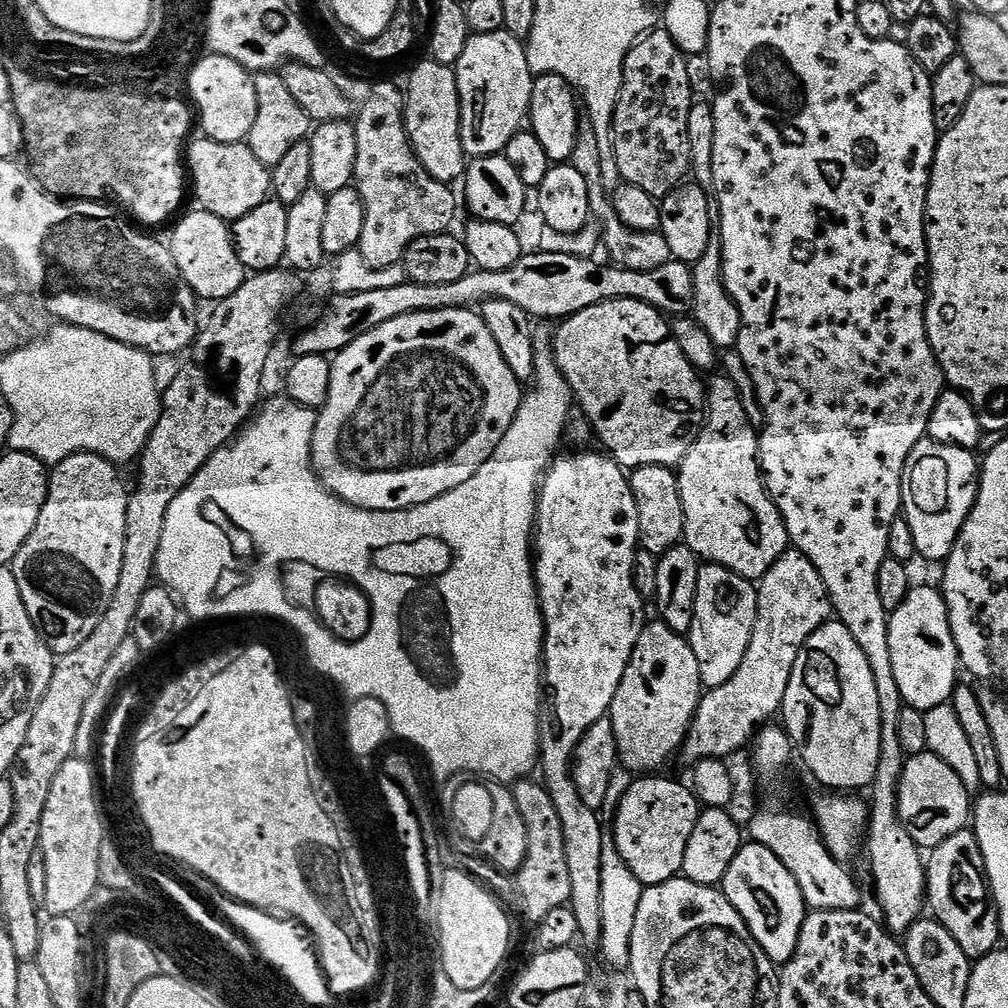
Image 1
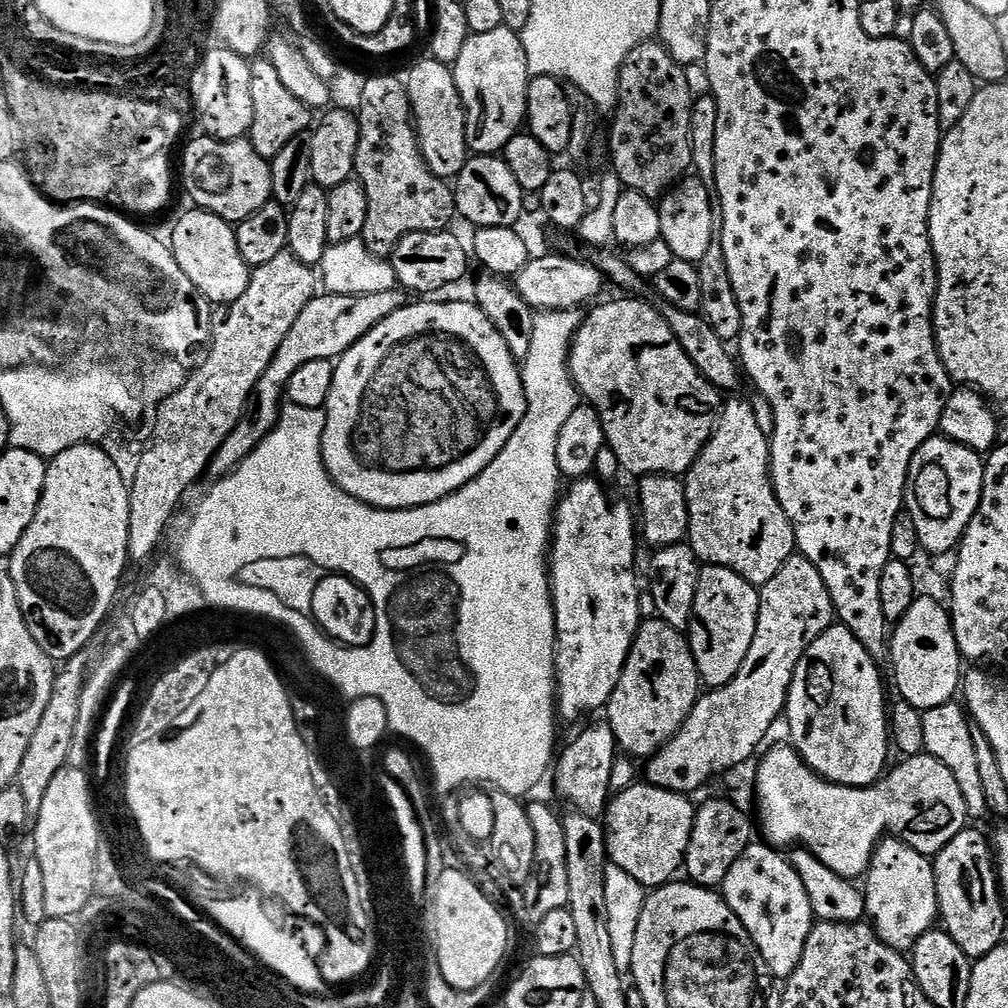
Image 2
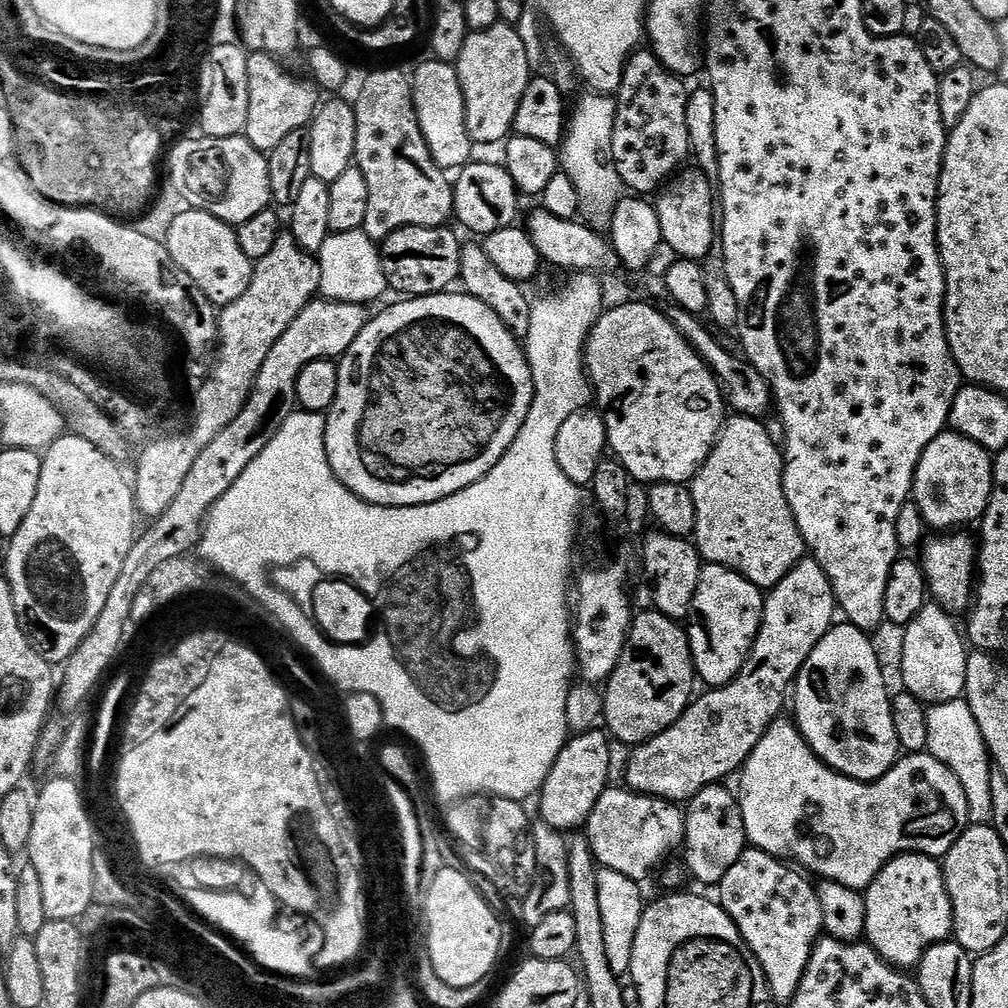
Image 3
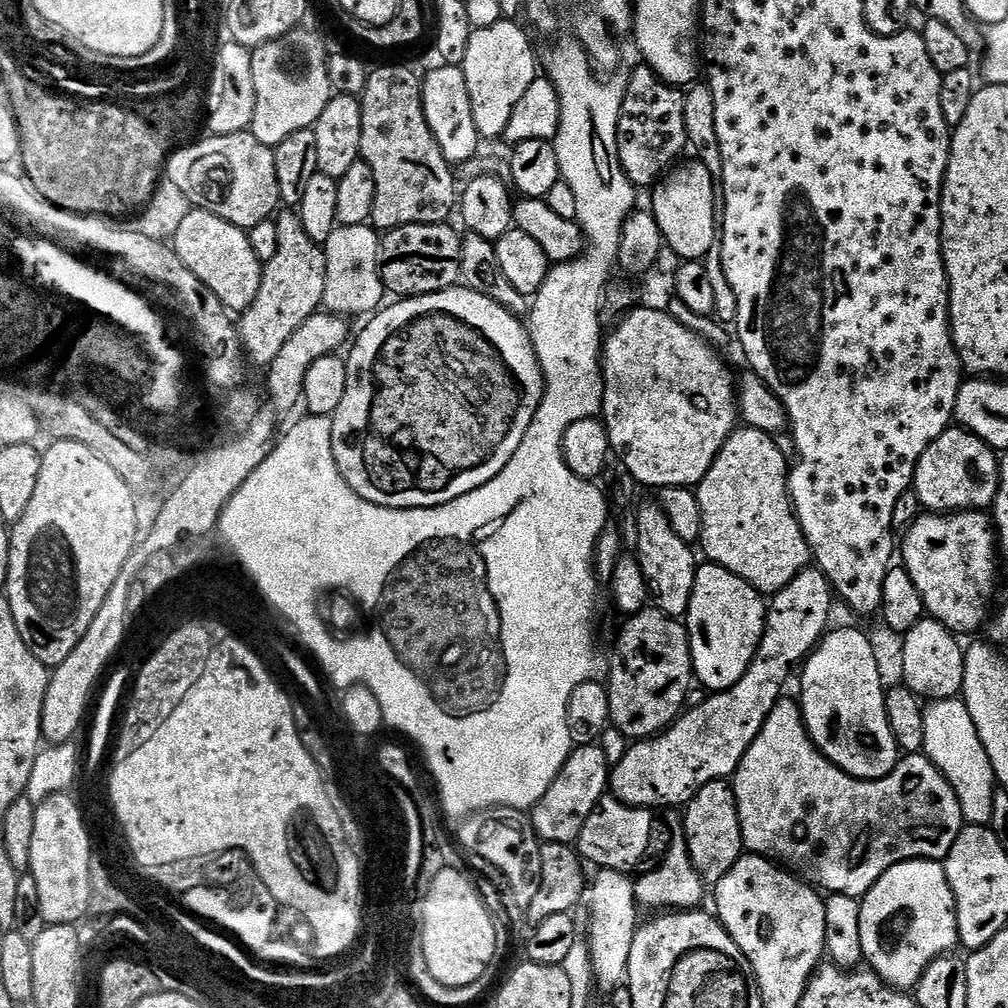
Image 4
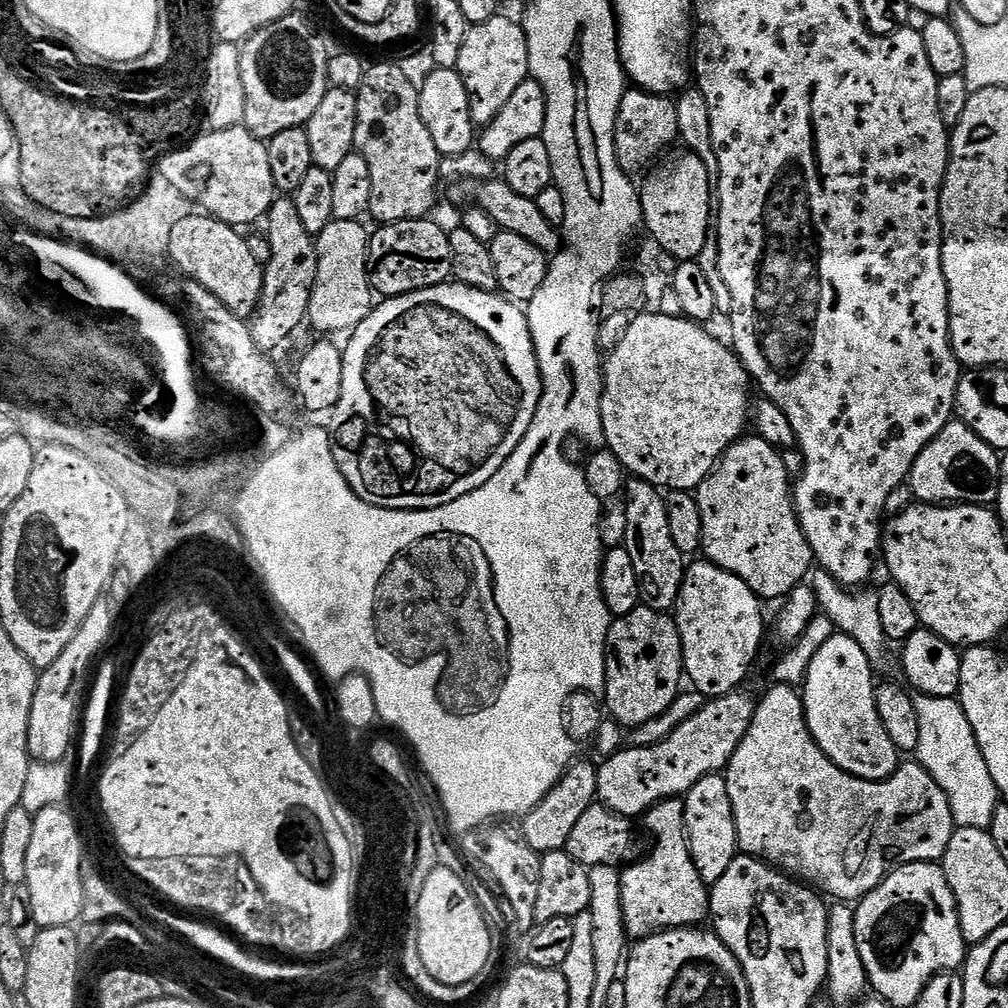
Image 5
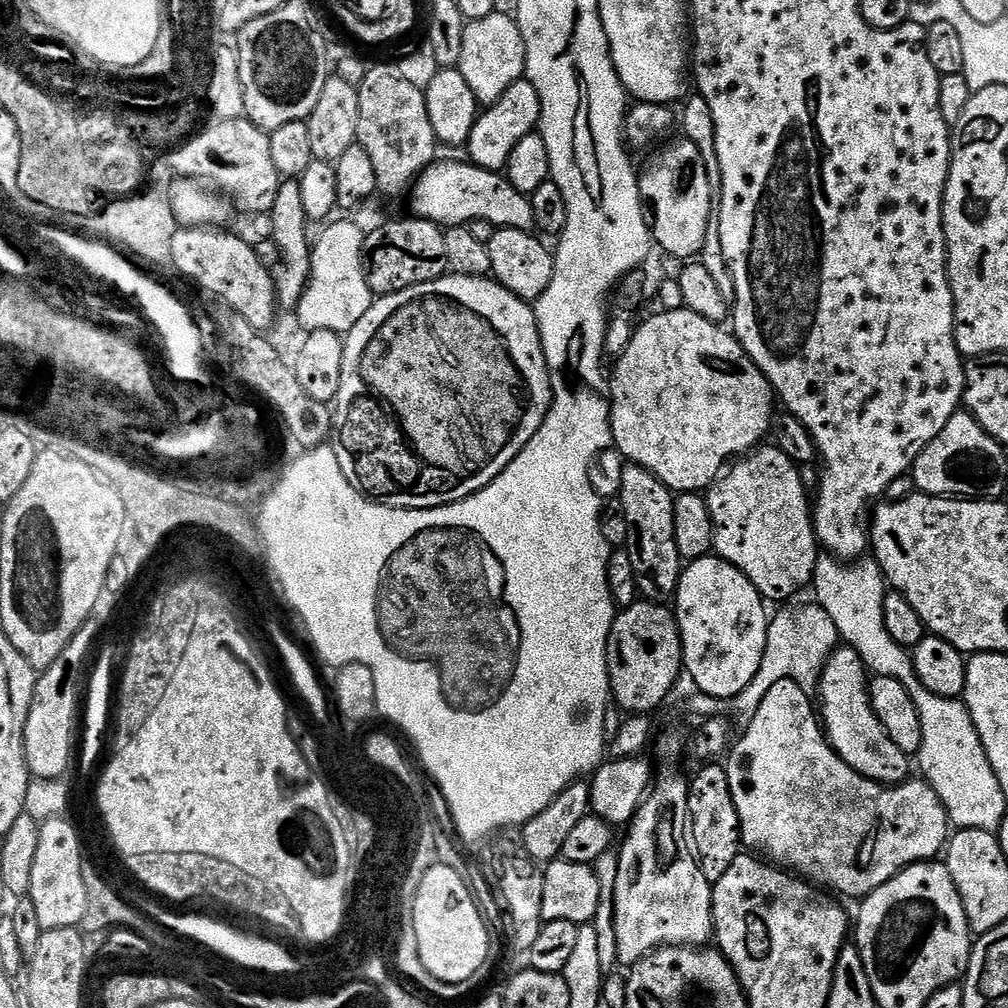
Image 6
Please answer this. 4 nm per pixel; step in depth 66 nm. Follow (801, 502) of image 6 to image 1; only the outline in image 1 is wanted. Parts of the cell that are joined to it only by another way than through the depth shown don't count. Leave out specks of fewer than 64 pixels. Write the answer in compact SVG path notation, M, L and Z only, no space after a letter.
M713 375L706 384L706 415L694 446L678 465L678 479L682 494L682 510L686 514L683 543L701 561L721 564L738 574L743 580L759 582L790 548L788 531L778 506L770 498L760 471L760 438L757 429L752 429L748 412L740 401L740 392L732 380Z

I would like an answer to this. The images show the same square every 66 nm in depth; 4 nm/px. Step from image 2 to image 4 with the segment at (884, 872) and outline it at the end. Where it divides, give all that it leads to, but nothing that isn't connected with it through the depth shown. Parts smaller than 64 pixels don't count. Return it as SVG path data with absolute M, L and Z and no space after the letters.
M907 860L890 866L882 878L860 900L858 934L867 967L884 979L891 988L915 989L922 974L939 956L949 955L960 944L956 899L950 890L946 870L939 860Z

